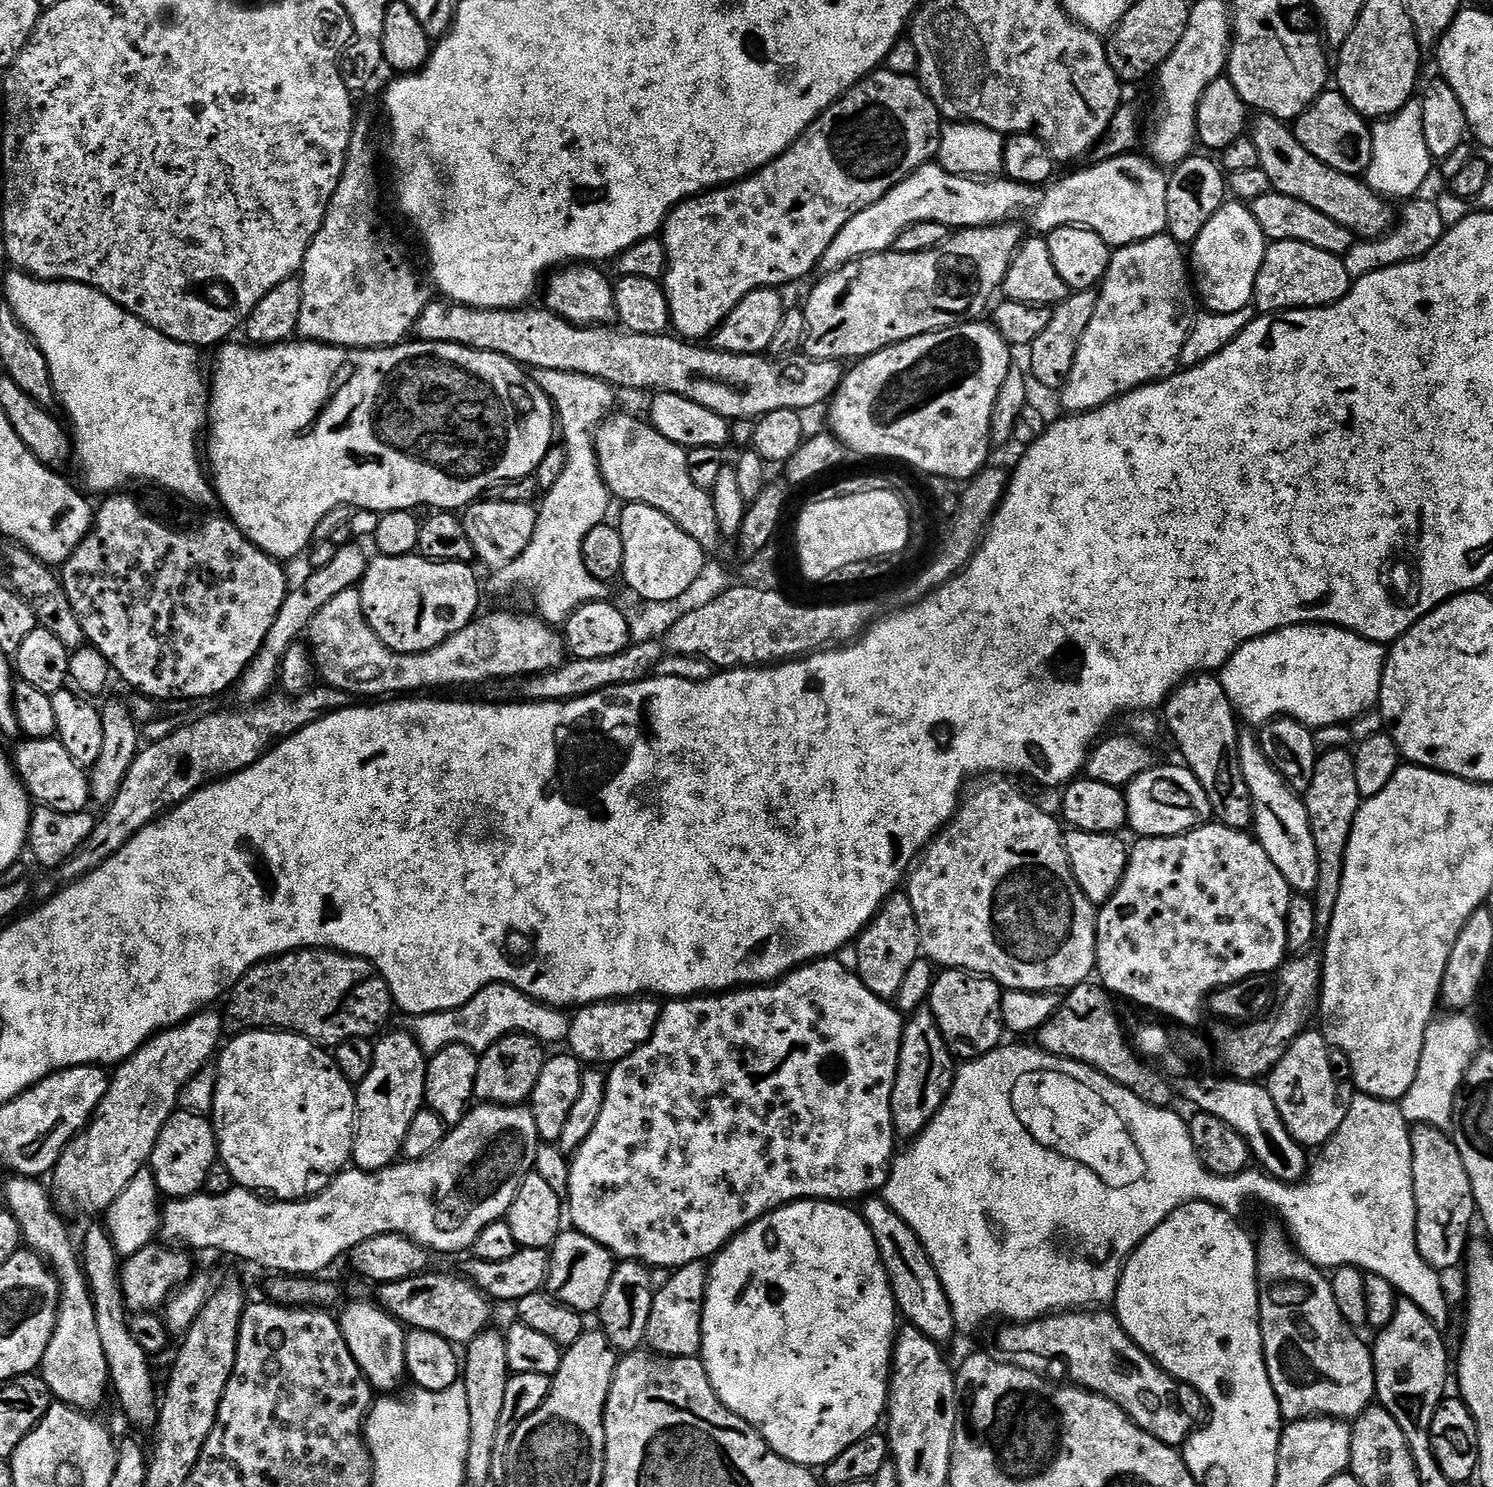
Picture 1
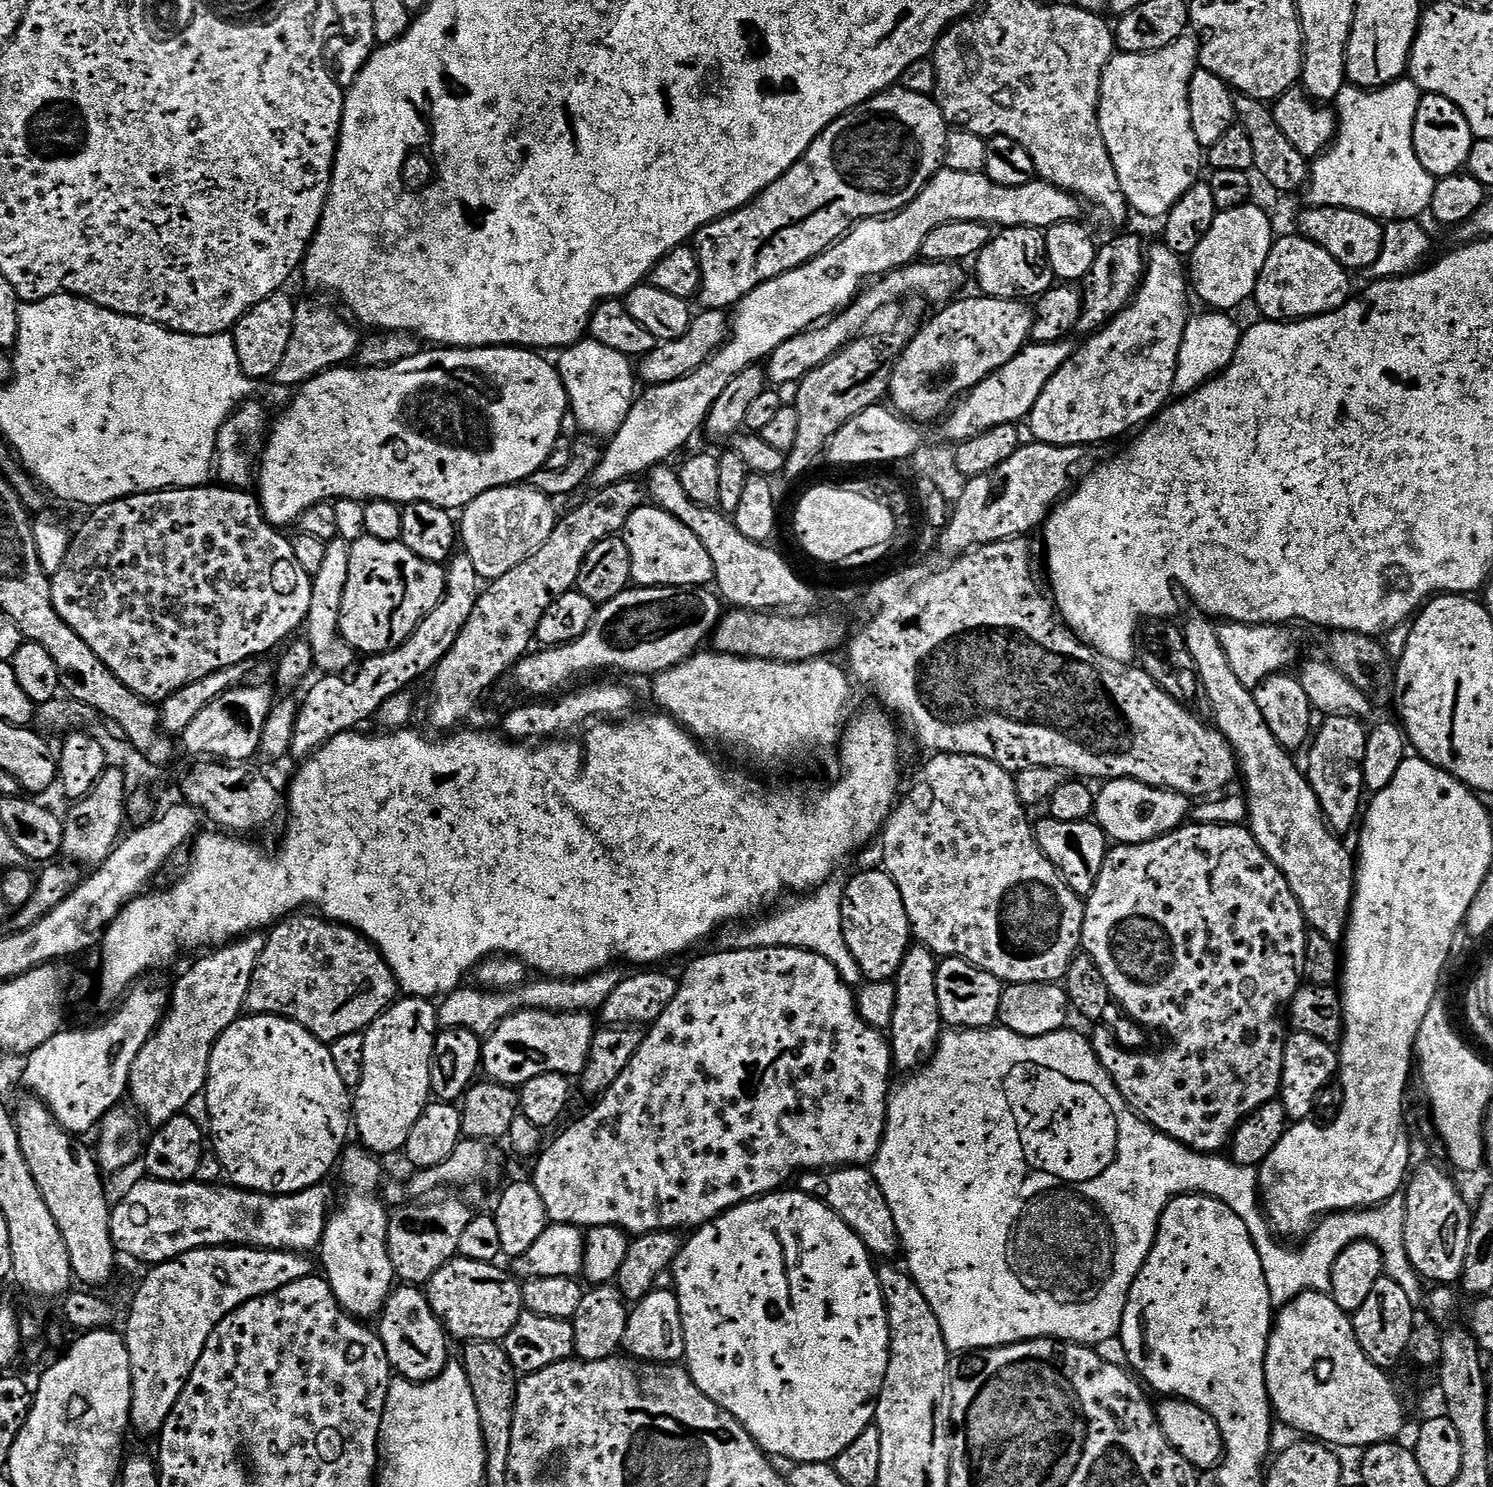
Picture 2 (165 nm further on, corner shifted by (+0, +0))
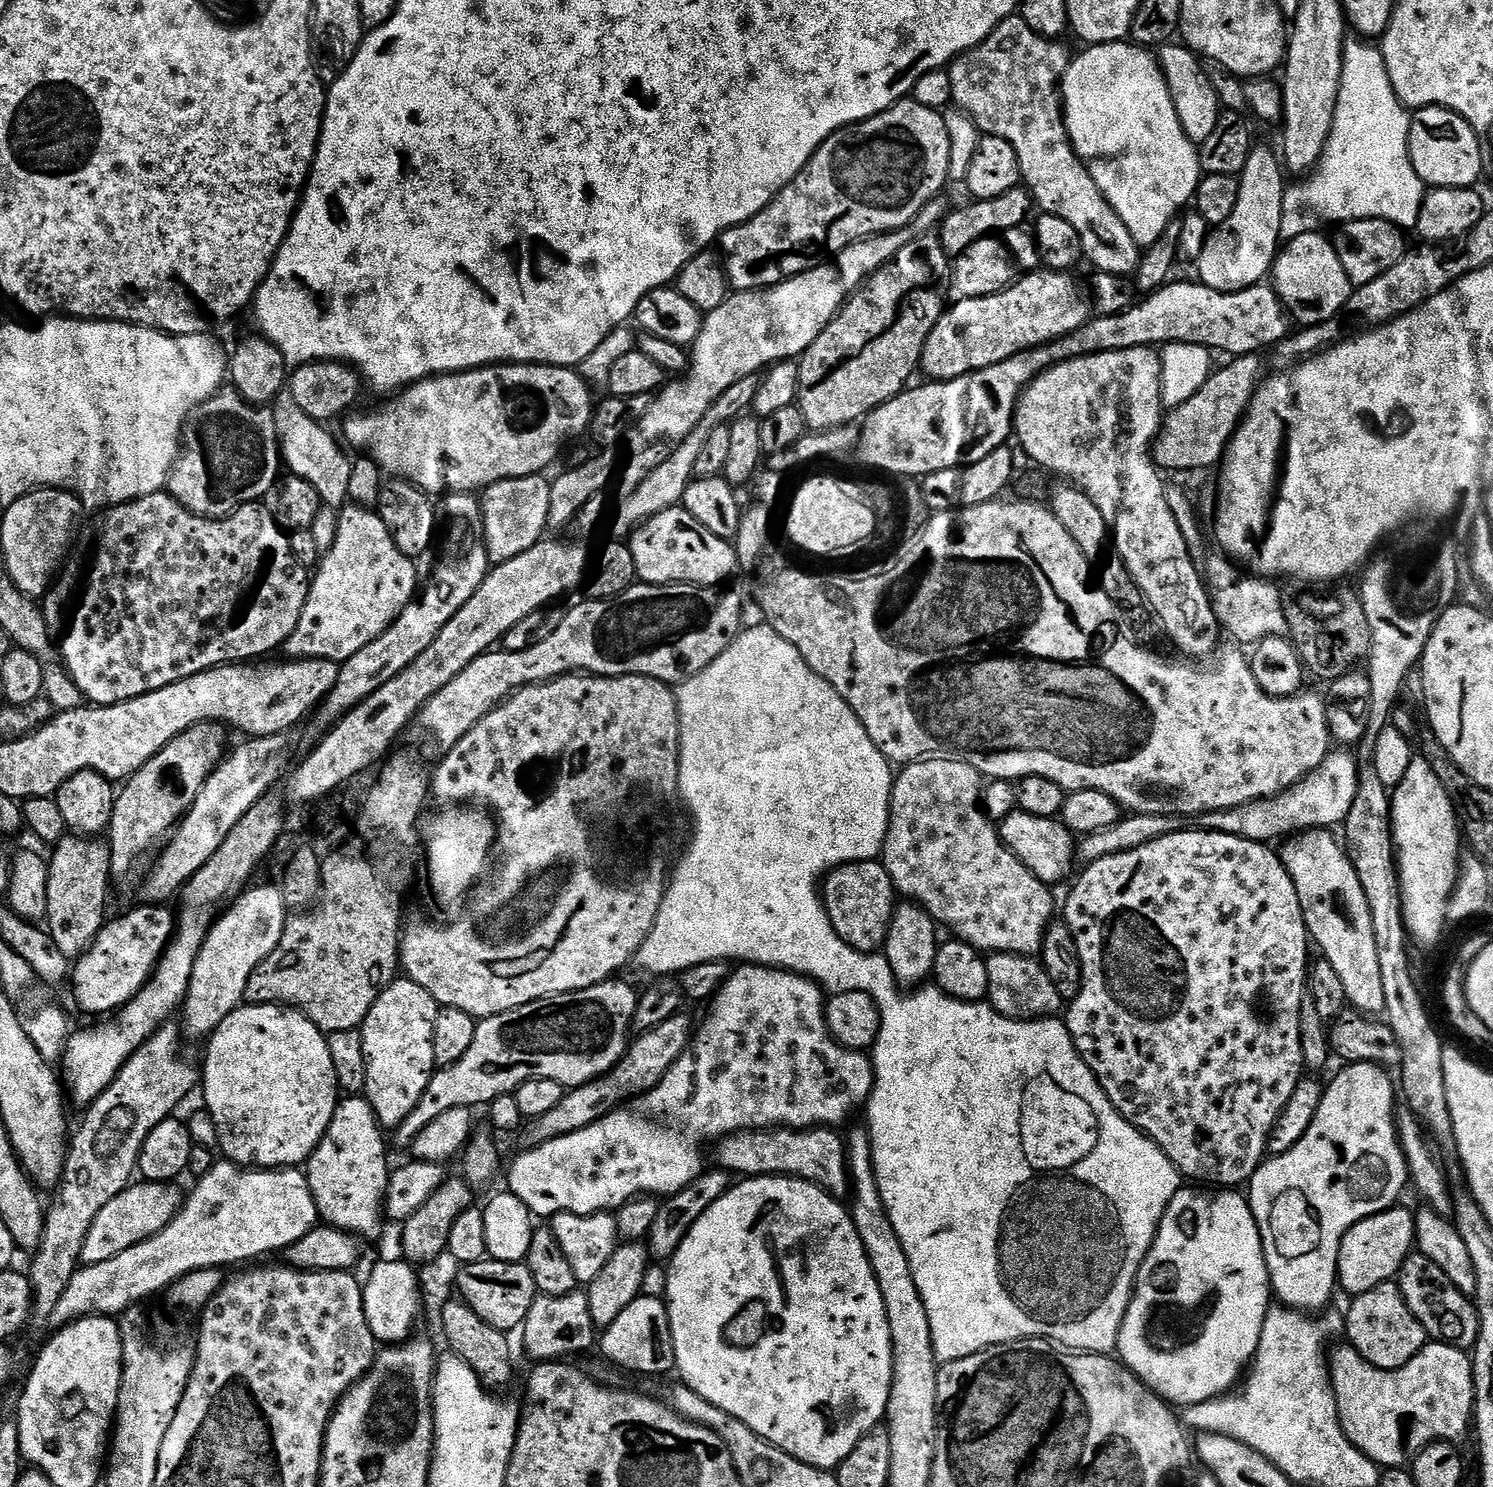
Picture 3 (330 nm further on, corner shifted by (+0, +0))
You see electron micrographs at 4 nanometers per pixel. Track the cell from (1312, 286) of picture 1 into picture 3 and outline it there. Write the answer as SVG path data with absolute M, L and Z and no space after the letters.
M1318 231L1289 240L1272 261L1270 287L1284 304L1284 311L1295 323L1296 320L1300 323L1297 325L1301 329L1325 324L1330 322L1330 318L1340 315L1342 306L1346 306L1354 291L1342 266L1342 258L1338 258L1336 253L1335 243L1324 235L1323 231Z

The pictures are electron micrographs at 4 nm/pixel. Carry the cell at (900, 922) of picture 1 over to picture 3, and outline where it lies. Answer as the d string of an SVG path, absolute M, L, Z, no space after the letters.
M879 859L860 860L856 864L844 864L841 868L834 868L822 881L822 899L824 909L842 942L849 944L859 952L879 953L886 942L886 934L890 930L892 915L898 907L898 893L892 885L890 874Z

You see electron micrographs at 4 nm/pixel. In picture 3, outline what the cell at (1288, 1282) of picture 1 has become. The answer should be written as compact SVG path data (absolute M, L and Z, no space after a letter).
M1429 1342L1424 1345L1424 1348L1416 1357L1406 1366L1402 1366L1397 1372L1387 1372L1381 1368L1374 1367L1370 1362L1366 1362L1366 1358L1362 1358L1350 1346L1343 1346L1336 1353L1331 1353L1330 1356L1330 1371L1332 1373L1332 1385L1336 1391L1336 1401L1340 1410L1340 1421L1344 1426L1344 1433L1350 1438L1350 1442L1364 1456L1375 1462L1381 1469L1384 1470L1400 1470L1405 1466L1411 1465L1416 1459L1419 1452L1426 1446L1437 1442L1460 1442L1464 1435L1469 1435L1470 1425L1474 1420L1474 1409L1476 1406L1476 1391L1474 1390L1474 1378L1472 1377L1472 1357L1463 1348L1455 1348L1449 1344L1439 1342Z

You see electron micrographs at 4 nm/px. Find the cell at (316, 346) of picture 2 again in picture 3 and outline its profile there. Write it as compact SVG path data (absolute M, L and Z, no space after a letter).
M228 386L210 397L204 405L196 409L188 421L184 423L184 434L182 437L182 451L176 464L172 467L172 473L168 476L166 491L169 496L178 501L184 509L192 512L195 516L203 517L206 520L222 520L226 516L231 516L233 512L238 511L242 506L254 504L263 501L265 494L270 490L270 486L274 486L274 482L281 475L282 461L280 452L280 443L277 442L275 436L274 422L272 421L272 413L268 410L257 410L255 407L245 403L244 399L236 393L236 389Z

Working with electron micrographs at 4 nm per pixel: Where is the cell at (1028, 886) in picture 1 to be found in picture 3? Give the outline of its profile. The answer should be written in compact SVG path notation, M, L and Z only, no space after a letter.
M923 760L921 764L909 764L903 769L904 772L895 777L892 786L892 809L888 819L888 837L884 840L882 863L890 874L892 885L897 893L905 901L918 904L925 908L936 921L937 925L946 927L952 931L951 935L957 940L962 940L976 949L981 954L993 952L1013 952L1016 956L1035 957L1044 947L1044 938L1048 935L1048 929L1053 923L1052 917L1052 892L1049 885L1044 884L1026 865L1016 857L1011 850L1003 844L998 835L998 828L993 821L989 820L982 807L982 777L974 766L962 762L950 762L949 760Z

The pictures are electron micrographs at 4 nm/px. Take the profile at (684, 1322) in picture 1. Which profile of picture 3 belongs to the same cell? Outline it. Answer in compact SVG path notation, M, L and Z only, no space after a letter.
M641 1294L608 1328L603 1329L598 1340L598 1348L612 1364L625 1368L628 1372L637 1372L640 1376L664 1376L676 1366L674 1338L670 1334L670 1318L667 1303L658 1296Z

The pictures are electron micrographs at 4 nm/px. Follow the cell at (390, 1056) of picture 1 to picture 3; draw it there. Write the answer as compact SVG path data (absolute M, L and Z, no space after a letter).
M397 978L374 1002L370 1014L366 1014L359 1029L366 1054L366 1086L363 1095L370 1102L380 1127L385 1130L395 1130L399 1124L406 1122L406 1118L418 1106L426 1086L437 1071L434 1058L434 1022L439 1013L436 999L426 990L422 990L422 986L407 978Z

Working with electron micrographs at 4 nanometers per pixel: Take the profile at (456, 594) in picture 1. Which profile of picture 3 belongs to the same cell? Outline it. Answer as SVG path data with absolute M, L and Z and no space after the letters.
M359 506L345 507L338 516L334 546L323 555L311 577L302 618L284 643L283 655L294 660L343 662L370 646L417 595L418 568L412 564L413 557L404 556L394 546L379 514Z

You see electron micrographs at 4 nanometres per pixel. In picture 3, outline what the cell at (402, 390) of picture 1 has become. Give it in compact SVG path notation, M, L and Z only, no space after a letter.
M501 364L486 368L473 368L470 372L456 372L419 381L403 389L395 398L389 399L392 401L385 408L378 409L377 412L368 412L365 416L349 415L343 421L343 424L345 423L344 436L348 439L347 447L349 449L351 449L350 447L357 448L360 454L366 454L367 459L379 468L385 477L402 480L405 484L412 484L420 491L429 494L435 494L435 492L440 492L439 494L457 492L476 494L489 488L494 482L543 473L545 471L543 468L550 467L559 456L561 459L565 449L573 442L579 441L576 439L583 432L585 435L589 431L594 415L594 399L592 400L591 391L593 392L593 389L587 380L580 377L579 371L571 368L554 368L551 364Z

